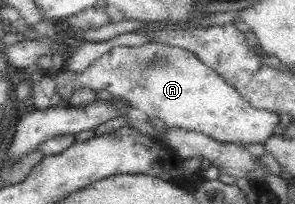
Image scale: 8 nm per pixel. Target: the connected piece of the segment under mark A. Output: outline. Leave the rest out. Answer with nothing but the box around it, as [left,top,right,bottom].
[77,42,278,143]

